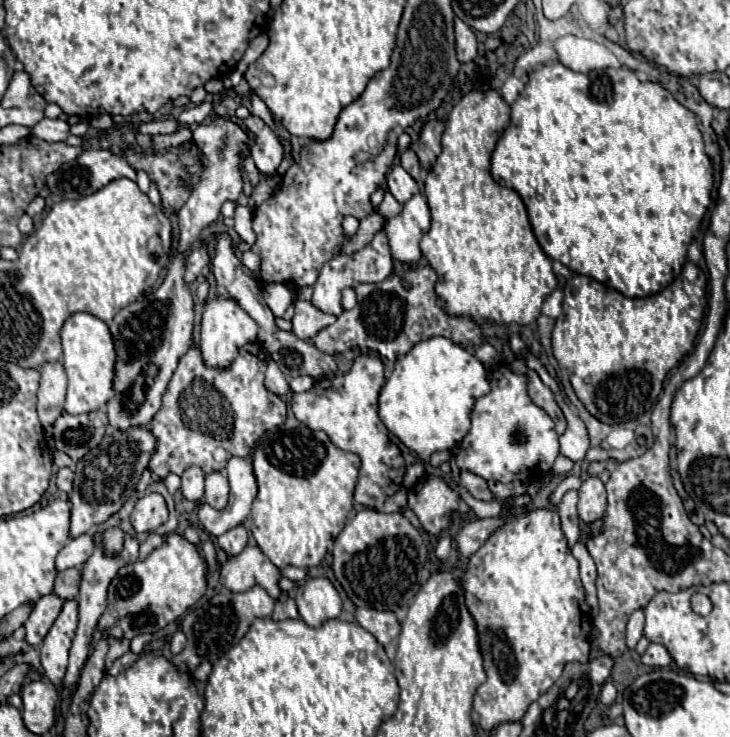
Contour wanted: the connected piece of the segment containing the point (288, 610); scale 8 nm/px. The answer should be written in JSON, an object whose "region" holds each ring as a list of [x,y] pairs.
{"region":[[[283,594],[275,600],[275,612],[271,614],[273,620],[287,620],[287,618],[299,618],[297,604],[291,594]]]}

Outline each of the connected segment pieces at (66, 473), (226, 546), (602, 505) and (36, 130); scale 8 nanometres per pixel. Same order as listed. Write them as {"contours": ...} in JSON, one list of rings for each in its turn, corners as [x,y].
{"contours":[[[[61,468],[59,472],[57,472],[57,486],[59,486],[59,490],[63,490],[63,492],[71,492],[71,486],[73,486],[73,470],[71,468]]],[[[239,524],[225,534],[217,536],[215,542],[227,552],[227,556],[237,556],[245,546],[247,546],[247,528],[245,524]]],[[[591,476],[587,478],[581,488],[579,488],[579,518],[585,524],[593,524],[599,520],[607,508],[607,498],[605,498],[605,486],[601,478]]],[[[43,118],[39,124],[31,128],[33,136],[45,140],[45,142],[61,142],[69,136],[69,124],[65,120],[51,120]]]]}

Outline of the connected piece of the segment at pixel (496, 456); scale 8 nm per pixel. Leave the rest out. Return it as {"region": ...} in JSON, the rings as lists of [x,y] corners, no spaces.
{"region":[[[501,364],[491,372],[489,382],[491,392],[475,402],[471,430],[455,450],[457,466],[461,470],[477,472],[477,476],[483,476],[485,480],[513,482],[519,478],[529,484],[529,480],[539,474],[547,474],[559,454],[553,420],[529,398],[525,374],[517,374],[507,364]]]}

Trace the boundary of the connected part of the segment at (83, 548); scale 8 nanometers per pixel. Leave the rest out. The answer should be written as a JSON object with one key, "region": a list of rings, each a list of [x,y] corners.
{"region":[[[81,534],[73,538],[57,556],[57,568],[67,570],[67,568],[79,568],[87,562],[87,558],[93,552],[93,536],[91,534]]]}

